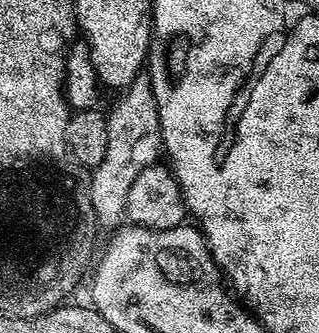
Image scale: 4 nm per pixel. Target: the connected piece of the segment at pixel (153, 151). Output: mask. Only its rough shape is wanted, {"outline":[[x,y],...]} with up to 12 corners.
{"outline":[[151,78],[106,114],[89,177],[98,228],[124,224],[129,187],[163,147]]}

